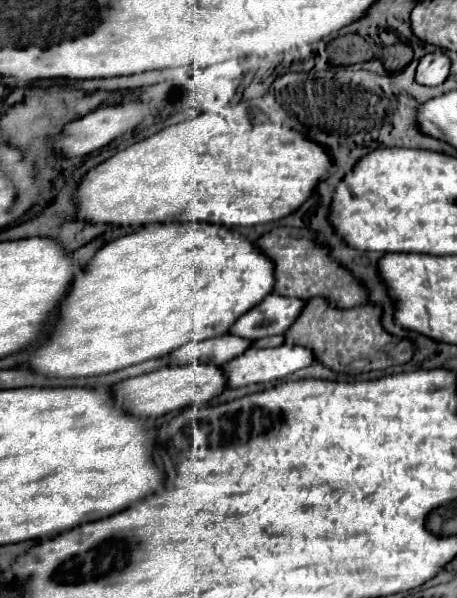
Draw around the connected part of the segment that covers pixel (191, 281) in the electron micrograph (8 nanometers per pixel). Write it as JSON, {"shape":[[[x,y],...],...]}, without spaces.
{"shape":[[[150,223],[150,225],[144,225],[134,233],[128,233],[124,237],[116,239],[116,241],[110,241],[106,247],[102,247],[94,255],[94,259],[80,273],[80,277],[76,277],[76,281],[72,285],[72,291],[68,293],[68,297],[66,297],[66,301],[64,301],[64,305],[60,309],[60,319],[58,319],[56,331],[32,355],[32,359],[28,363],[24,363],[22,367],[28,367],[34,373],[42,373],[42,375],[86,377],[86,375],[100,375],[100,373],[118,371],[118,369],[124,369],[128,365],[136,365],[136,363],[148,361],[148,359],[164,357],[164,355],[172,353],[176,347],[182,347],[184,343],[204,341],[204,339],[210,339],[210,337],[230,333],[232,325],[236,323],[236,319],[240,319],[240,315],[248,313],[252,307],[256,307],[256,303],[260,303],[266,295],[272,293],[272,283],[274,283],[272,259],[264,259],[264,255],[260,255],[260,251],[256,251],[256,243],[252,243],[242,233],[238,233],[238,231],[230,229],[230,227],[214,225],[214,223]]]}

